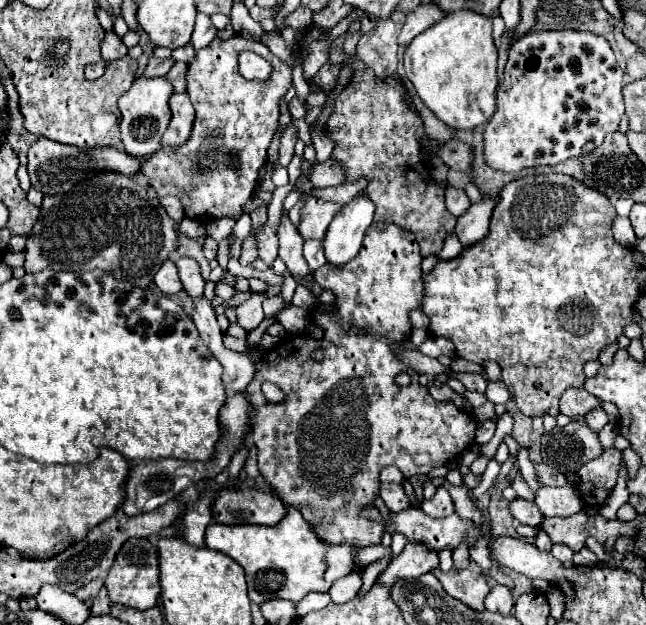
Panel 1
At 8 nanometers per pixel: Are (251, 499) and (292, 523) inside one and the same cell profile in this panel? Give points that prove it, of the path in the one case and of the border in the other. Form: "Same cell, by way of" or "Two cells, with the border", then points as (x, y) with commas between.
Two cells, with the border (213, 522), (233, 526), (243, 524), (274, 526), (277, 525), (280, 521), (282, 521), (282, 519), (286, 516), (287, 506)

